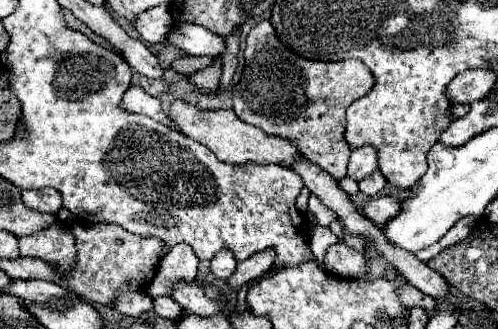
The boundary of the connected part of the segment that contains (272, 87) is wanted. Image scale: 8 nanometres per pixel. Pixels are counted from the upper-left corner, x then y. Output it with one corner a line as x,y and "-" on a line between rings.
265,19
259,25
255,25
247,35
245,69
239,83
233,87
233,111
241,121
255,125
269,135
293,139
293,143
297,143
299,151
307,161
319,165
325,173
329,173
339,181
347,175
347,163
351,155
351,147
343,137
345,111
353,101
367,95
371,87
373,87
373,75
365,65
361,65
361,61
347,59
337,63
323,63
299,57
277,39
273,25

